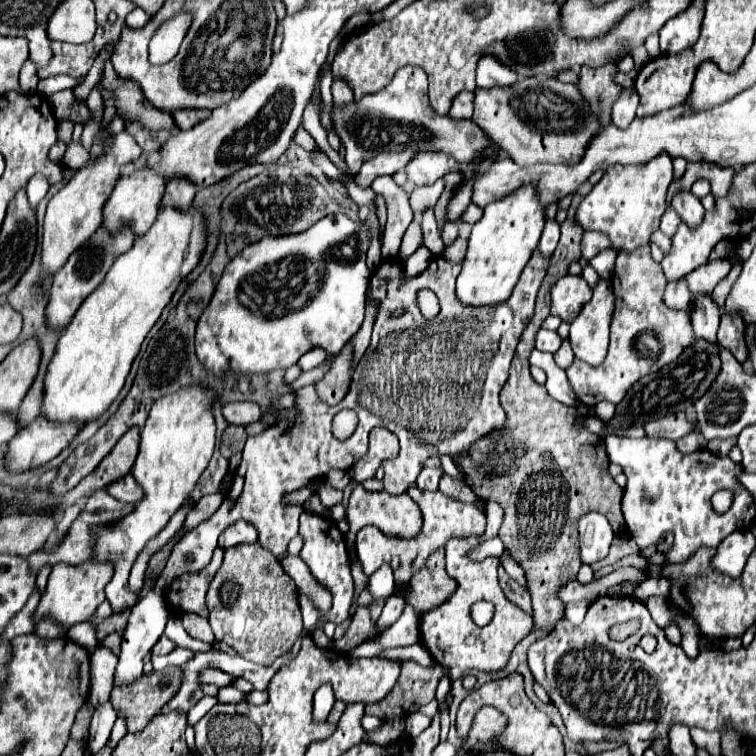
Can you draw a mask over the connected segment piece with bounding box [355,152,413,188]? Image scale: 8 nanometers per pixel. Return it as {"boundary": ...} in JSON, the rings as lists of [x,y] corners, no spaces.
{"boundary":[[[381,152],[377,154],[375,158],[367,160],[359,174],[355,176],[355,184],[359,188],[369,188],[371,182],[377,178],[377,176],[383,176],[383,174],[395,174],[397,170],[401,170],[407,162],[409,162],[409,156],[413,156],[413,152]]]}

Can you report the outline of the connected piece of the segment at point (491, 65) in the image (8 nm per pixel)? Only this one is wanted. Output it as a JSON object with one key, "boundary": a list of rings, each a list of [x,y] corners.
{"boundary":[[[485,54],[477,62],[477,86],[479,88],[493,88],[493,86],[505,86],[513,84],[517,80],[517,74],[501,64],[501,60],[495,54]]]}

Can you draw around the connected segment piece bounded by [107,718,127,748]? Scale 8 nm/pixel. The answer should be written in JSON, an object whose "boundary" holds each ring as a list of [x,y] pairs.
{"boundary":[[[117,718],[115,726],[113,726],[113,730],[111,730],[111,736],[109,736],[109,740],[107,740],[107,746],[109,746],[109,748],[115,748],[115,746],[117,746],[117,742],[119,742],[125,734],[127,734],[127,732],[125,732],[123,718]]]}

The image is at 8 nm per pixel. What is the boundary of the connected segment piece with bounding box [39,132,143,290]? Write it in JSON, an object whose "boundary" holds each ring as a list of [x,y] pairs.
{"boundary":[[[129,132],[115,134],[113,146],[107,148],[99,158],[95,158],[91,166],[75,172],[75,176],[49,200],[43,220],[43,242],[41,242],[41,272],[43,272],[43,282],[39,284],[41,290],[49,286],[49,280],[57,270],[63,268],[65,260],[97,232],[97,228],[101,226],[101,208],[109,194],[113,192],[121,164],[137,160],[141,152],[143,150]]]}

